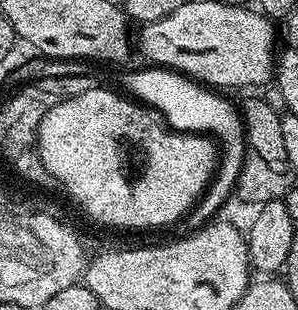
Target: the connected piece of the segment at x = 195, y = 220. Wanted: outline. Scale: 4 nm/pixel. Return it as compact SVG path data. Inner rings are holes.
M166 68L147 69L151 70L129 71L123 78L124 88L122 89L142 105L159 111L172 130L210 136L217 143L219 155L214 175L207 189L204 190L203 197L185 215L185 223L187 222L188 226L186 229L194 232L200 226L208 225L218 215L215 213L226 204L227 197L236 193L239 173L243 167L243 157L247 151L243 116L237 109L236 103L234 106L229 99L219 95L222 93L188 78L185 74Z

